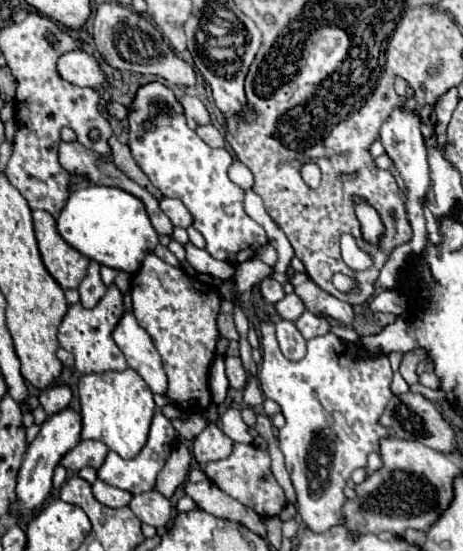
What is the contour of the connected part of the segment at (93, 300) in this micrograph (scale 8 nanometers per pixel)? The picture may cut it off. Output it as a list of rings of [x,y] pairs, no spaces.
[[[90,261],[88,275],[84,277],[84,281],[78,287],[80,303],[84,307],[96,307],[96,303],[104,297],[104,291],[106,291],[106,287],[104,287],[104,283],[100,279],[100,265],[96,261]]]

